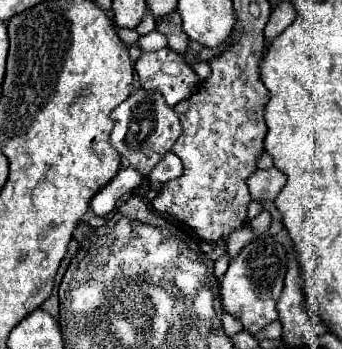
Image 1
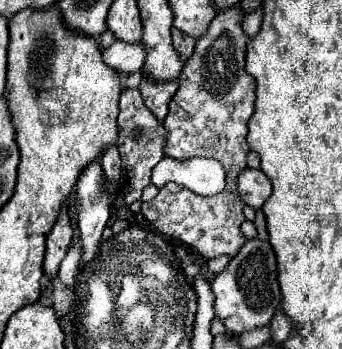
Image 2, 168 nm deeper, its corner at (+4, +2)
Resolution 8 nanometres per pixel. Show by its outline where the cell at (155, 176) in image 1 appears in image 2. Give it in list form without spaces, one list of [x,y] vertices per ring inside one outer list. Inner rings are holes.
[[[164,156],[152,170],[152,184],[162,188],[168,182],[176,182],[198,196],[214,196],[224,190],[224,168],[214,158],[190,158],[172,160]]]

